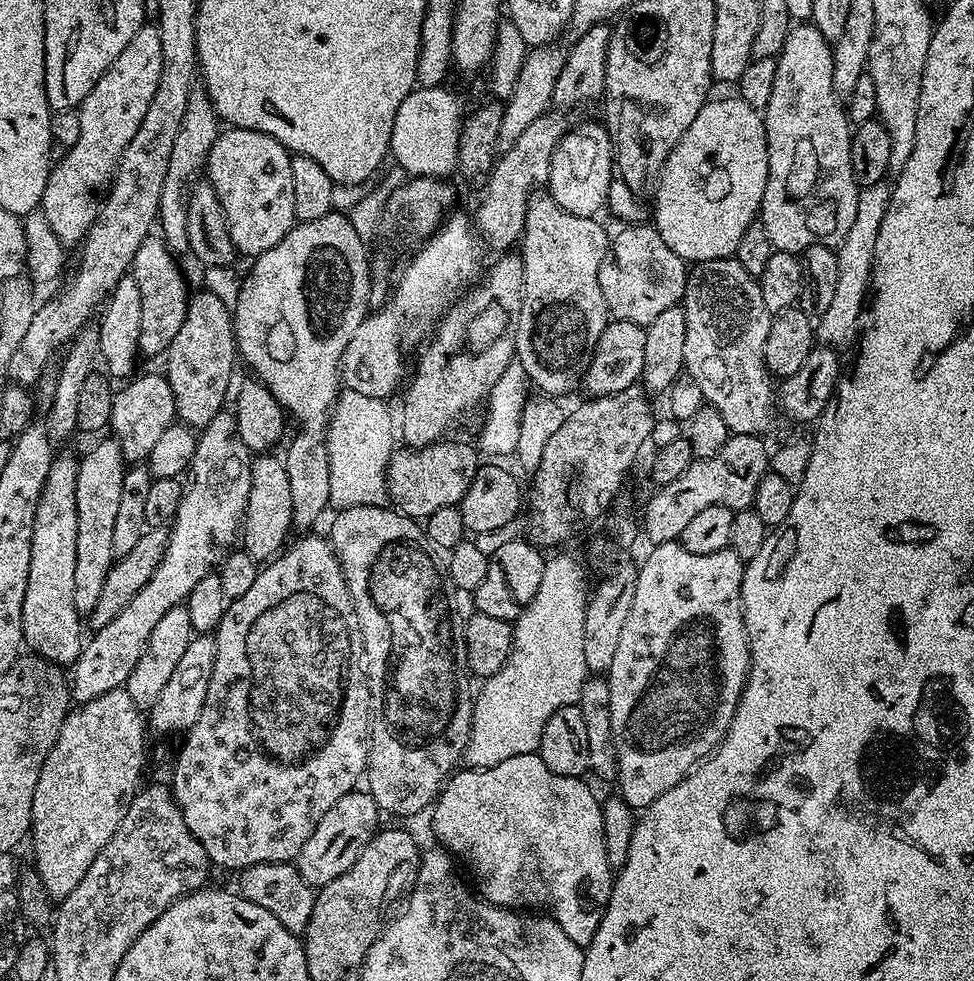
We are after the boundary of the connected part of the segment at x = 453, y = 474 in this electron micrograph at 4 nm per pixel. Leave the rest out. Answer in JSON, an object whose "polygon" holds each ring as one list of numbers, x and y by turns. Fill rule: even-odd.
{"polygon":[[445,438,425,448,411,449,400,446,393,451,388,463,388,499,405,516,420,522,442,506,457,506,470,490,476,469,482,460,477,449,460,440]]}

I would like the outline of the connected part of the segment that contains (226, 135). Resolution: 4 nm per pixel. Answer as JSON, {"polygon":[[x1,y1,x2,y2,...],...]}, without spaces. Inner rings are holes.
{"polygon":[[225,127,210,146,206,165,206,179,214,186,218,202,222,202,222,214,226,214,226,226,230,226,230,238,241,257,255,258,266,250,278,246,282,238,297,223,294,214,294,178,292,156,273,136,267,136,245,128]]}

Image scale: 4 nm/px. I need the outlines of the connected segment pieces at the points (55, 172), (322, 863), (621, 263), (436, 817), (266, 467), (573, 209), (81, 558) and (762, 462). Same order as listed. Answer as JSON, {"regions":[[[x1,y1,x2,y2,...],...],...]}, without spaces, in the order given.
{"regions":[[[145,22,138,34,126,42,126,50,110,62,107,70,94,82,94,90,90,90,81,102,78,111,82,138,63,153,60,161,57,159,51,165,39,206,39,211,65,249,79,246,94,218,98,218,100,205,104,203,122,158,122,150,126,150,138,126,142,126,150,98,154,98,154,90,158,90,158,74,162,74,160,29,155,23]],[[353,790,338,798,338,802,334,802,334,806,330,806,330,810,322,814,318,826,314,826,314,834,306,838,306,846,302,846,296,856,294,863,304,881,312,885,313,889,319,890,325,884,334,882,338,874,346,874,346,870,354,866,358,854,362,854,370,838,376,835,376,816,378,817,376,803,367,790]],[[629,223,611,237,608,253,598,270,598,282,612,320,646,326,662,310,675,308,683,301,689,269,684,259,662,242,662,234,655,226,640,223]],[[536,752,506,758,498,766,467,771,457,771,448,777,430,809,432,832,441,840,437,841,461,865,468,864,476,875,475,891,483,899,500,908,539,910,562,926,570,942,587,948,594,934,598,934,614,879,614,870,606,862,601,801,596,800,581,777,554,774]],[[276,454,253,455,250,466,250,498,242,521,243,551,258,562,271,561,289,543,288,531,293,531,294,528,293,514,294,498,290,498,287,463,281,457,279,460]],[[598,122,584,124,574,131,567,131,555,148,546,188,558,206,570,211,570,214,594,218,607,205,613,177,612,140,607,129]],[[107,438,79,457,78,486,78,555,74,558,74,606,81,617,88,618,102,597,106,576,114,563,114,521,122,498,122,478,126,461,120,445]],[[729,435,726,446,714,458,693,459,692,464,674,482,659,485,644,508,644,536,649,545,679,541,682,530,702,510,710,506,726,506,733,512,751,508,754,490,770,468,770,452,764,449,759,435]]]}

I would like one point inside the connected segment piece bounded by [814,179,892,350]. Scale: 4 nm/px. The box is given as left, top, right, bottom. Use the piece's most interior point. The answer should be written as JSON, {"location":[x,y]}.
{"location":[838,328]}

